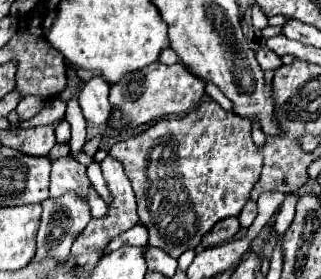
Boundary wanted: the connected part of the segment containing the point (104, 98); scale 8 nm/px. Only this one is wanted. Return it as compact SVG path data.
M102 77L88 79L78 91L78 103L88 123L102 125L110 117L110 101L108 101L110 85Z

